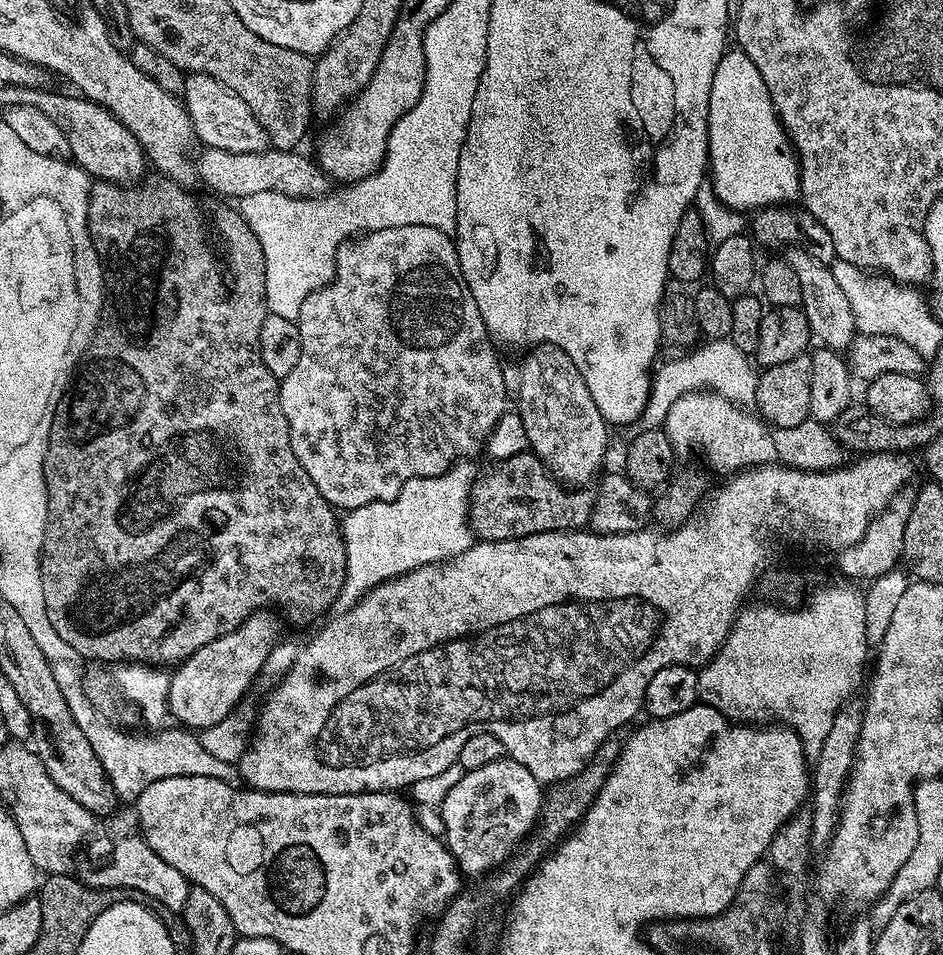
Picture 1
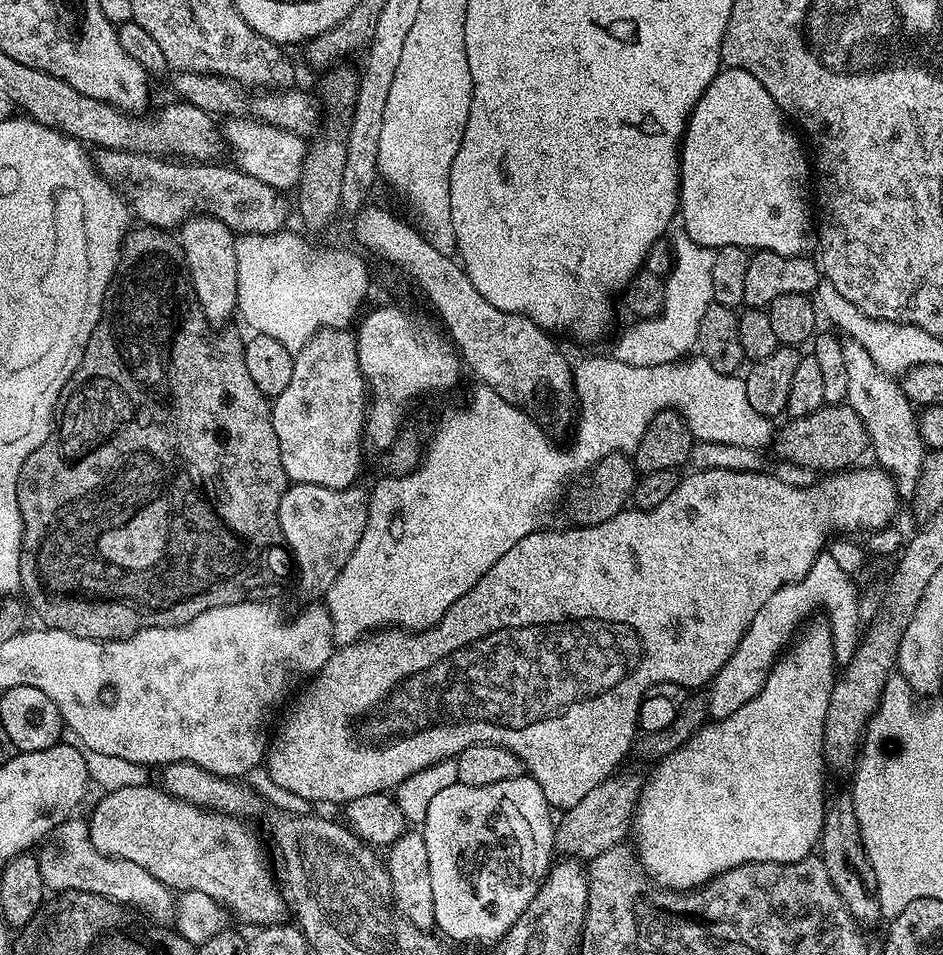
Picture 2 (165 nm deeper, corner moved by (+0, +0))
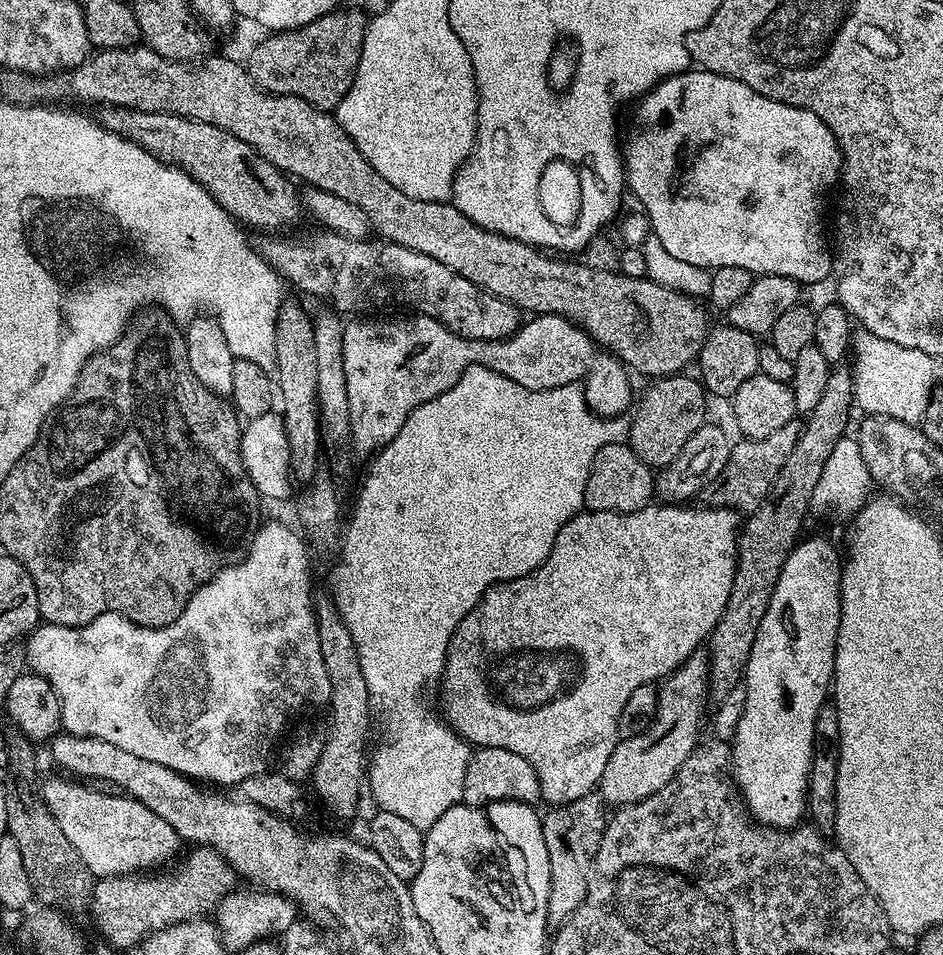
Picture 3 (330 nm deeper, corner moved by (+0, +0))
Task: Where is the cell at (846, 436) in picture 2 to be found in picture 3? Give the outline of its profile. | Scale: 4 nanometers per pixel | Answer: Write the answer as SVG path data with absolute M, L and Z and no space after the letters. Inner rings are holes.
M793 422L782 426L782 430L774 430L774 434L766 434L766 438L737 439L730 450L730 458L726 458L726 466L722 466L721 476L703 493L703 503L717 508L731 508L740 514L755 512L756 507L768 497L768 492L778 478L786 458L794 450L801 431L801 425Z

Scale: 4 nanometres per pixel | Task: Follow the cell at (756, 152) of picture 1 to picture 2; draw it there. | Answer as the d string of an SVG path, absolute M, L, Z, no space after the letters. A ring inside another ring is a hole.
M725 67L721 72L716 75L714 82L710 82L710 86L706 86L706 90L702 94L702 98L698 98L698 102L694 106L692 113L688 115L688 125L684 131L684 139L680 145L680 207L678 209L678 220L679 223L684 223L684 232L689 241L694 244L701 244L704 248L711 248L717 250L726 246L738 246L745 248L747 250L755 250L758 252L773 252L774 254L782 254L783 256L802 256L808 253L811 253L811 248L813 251L814 245L818 240L818 232L814 227L814 196L810 191L810 184L808 188L808 172L810 176L810 156L806 151L805 145L802 143L801 137L797 135L795 131L791 132L789 121L786 119L783 112L781 112L780 107L774 102L774 98L770 98L770 94L766 90L766 86L762 86L762 82L758 82L758 78L754 78L754 74L750 74L746 70L741 68L730 68Z

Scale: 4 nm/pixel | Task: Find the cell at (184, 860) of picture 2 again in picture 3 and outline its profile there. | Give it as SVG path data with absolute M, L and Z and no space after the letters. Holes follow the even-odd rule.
M52 776L45 784L43 781L42 795L45 806L50 810L50 814L54 814L59 828L62 829L62 834L66 834L70 846L74 846L74 850L78 850L78 858L82 858L82 862L86 862L93 877L113 876L113 878L119 878L133 874L144 874L147 873L144 872L147 868L157 867L156 869L159 869L164 866L159 866L159 864L166 863L176 851L178 851L177 853L181 851L182 841L174 830L174 826L170 826L170 822L158 818L158 814L154 814L154 810L142 806L142 802L138 802L133 796L102 794L93 790L87 783L74 783L78 784L71 784L70 781L63 780L60 776Z

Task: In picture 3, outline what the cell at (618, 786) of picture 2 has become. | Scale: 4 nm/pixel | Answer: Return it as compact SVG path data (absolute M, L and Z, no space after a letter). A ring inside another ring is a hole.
M700 650L690 658L686 658L686 662L682 662L682 666L678 666L676 672L664 677L658 688L660 697L656 708L656 717L652 719L652 723L648 725L647 729L637 736L623 737L610 754L610 762L606 762L606 770L602 770L598 795L605 805L623 806L642 802L646 798L650 798L650 794L658 794L658 790L662 790L662 786L666 786L666 782L670 782L670 778L674 778L674 774L678 774L682 762L686 762L686 758L695 750L701 739L700 727L703 724L705 727L706 724L704 707L710 704L709 683L708 657Z

